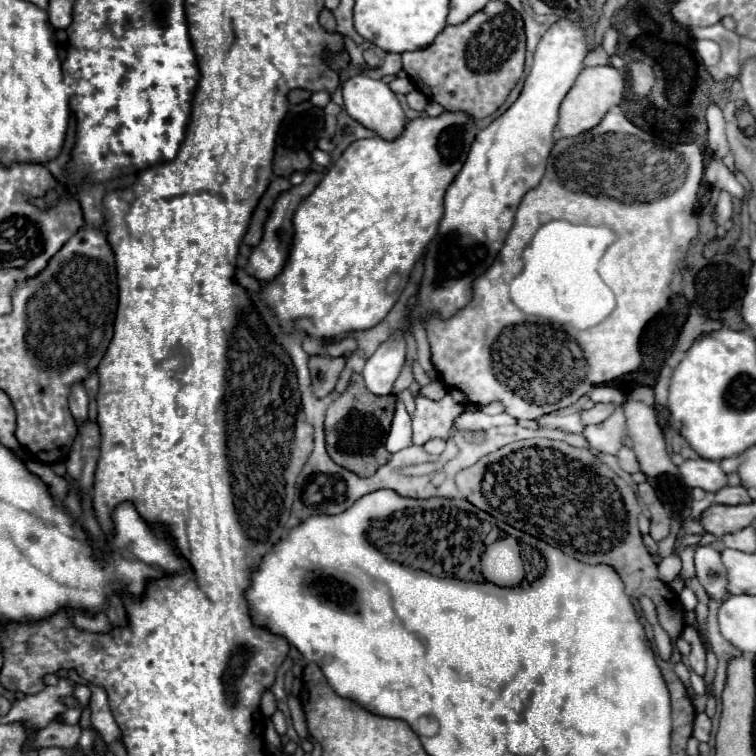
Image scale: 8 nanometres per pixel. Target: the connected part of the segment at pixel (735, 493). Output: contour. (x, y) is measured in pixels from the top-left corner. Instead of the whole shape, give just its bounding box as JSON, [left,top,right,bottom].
[715,486,753,506]

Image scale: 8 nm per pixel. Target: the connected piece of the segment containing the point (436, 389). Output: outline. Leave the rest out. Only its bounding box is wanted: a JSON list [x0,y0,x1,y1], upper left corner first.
[421,380,447,400]

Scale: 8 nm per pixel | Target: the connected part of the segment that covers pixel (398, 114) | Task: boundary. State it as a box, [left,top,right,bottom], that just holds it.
[343,74,405,138]

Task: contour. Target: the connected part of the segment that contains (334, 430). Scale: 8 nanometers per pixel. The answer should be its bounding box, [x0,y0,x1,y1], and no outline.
[325,376,395,478]

